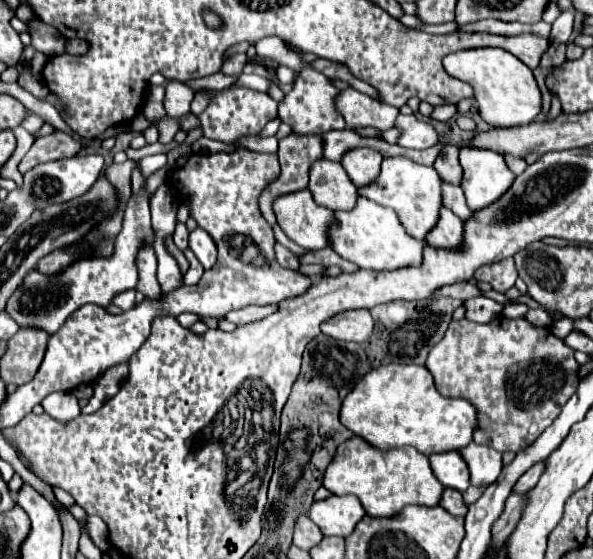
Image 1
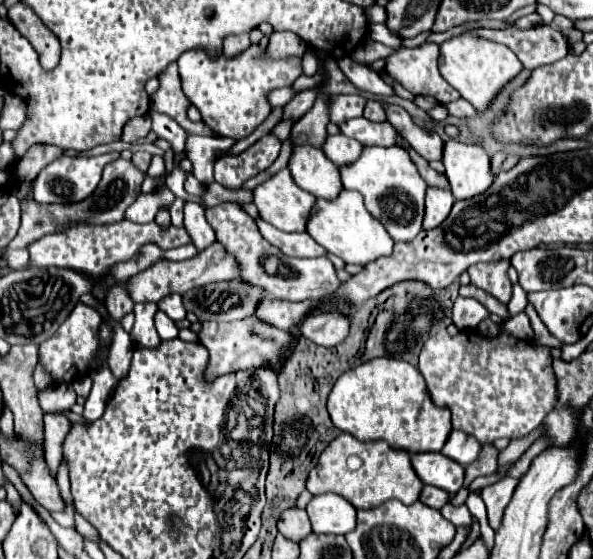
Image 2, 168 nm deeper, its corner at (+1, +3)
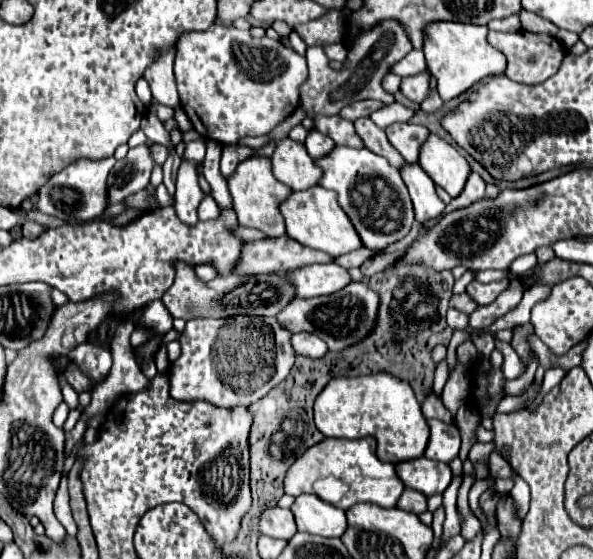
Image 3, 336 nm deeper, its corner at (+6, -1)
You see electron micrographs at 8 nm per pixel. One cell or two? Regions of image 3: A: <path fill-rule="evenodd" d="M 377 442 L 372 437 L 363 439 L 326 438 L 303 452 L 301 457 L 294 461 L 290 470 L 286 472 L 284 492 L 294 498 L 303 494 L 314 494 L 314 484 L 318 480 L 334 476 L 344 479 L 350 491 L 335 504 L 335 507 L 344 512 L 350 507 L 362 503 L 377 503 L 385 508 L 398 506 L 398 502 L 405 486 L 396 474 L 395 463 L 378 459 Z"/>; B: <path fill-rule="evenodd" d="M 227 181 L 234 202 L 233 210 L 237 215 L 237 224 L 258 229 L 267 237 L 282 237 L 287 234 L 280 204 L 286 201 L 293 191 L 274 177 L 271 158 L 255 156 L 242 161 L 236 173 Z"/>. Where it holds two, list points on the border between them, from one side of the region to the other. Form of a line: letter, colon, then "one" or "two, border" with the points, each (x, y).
A: one
B: one

